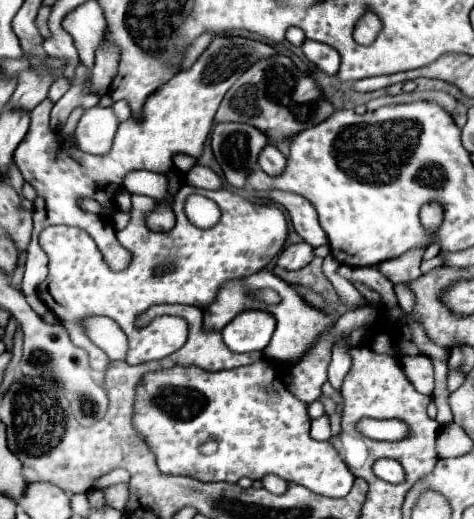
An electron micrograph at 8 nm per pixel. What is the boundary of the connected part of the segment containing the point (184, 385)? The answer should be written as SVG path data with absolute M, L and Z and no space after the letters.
M262 358L258 364L220 372L206 372L196 366L176 366L146 374L136 390L134 426L146 438L150 450L156 454L158 468L164 474L182 474L202 482L238 482L242 476L260 480L266 474L276 474L330 498L346 496L354 484L354 476L336 448L330 442L318 442L310 436L308 404L296 400L288 392L276 362L268 358Z

